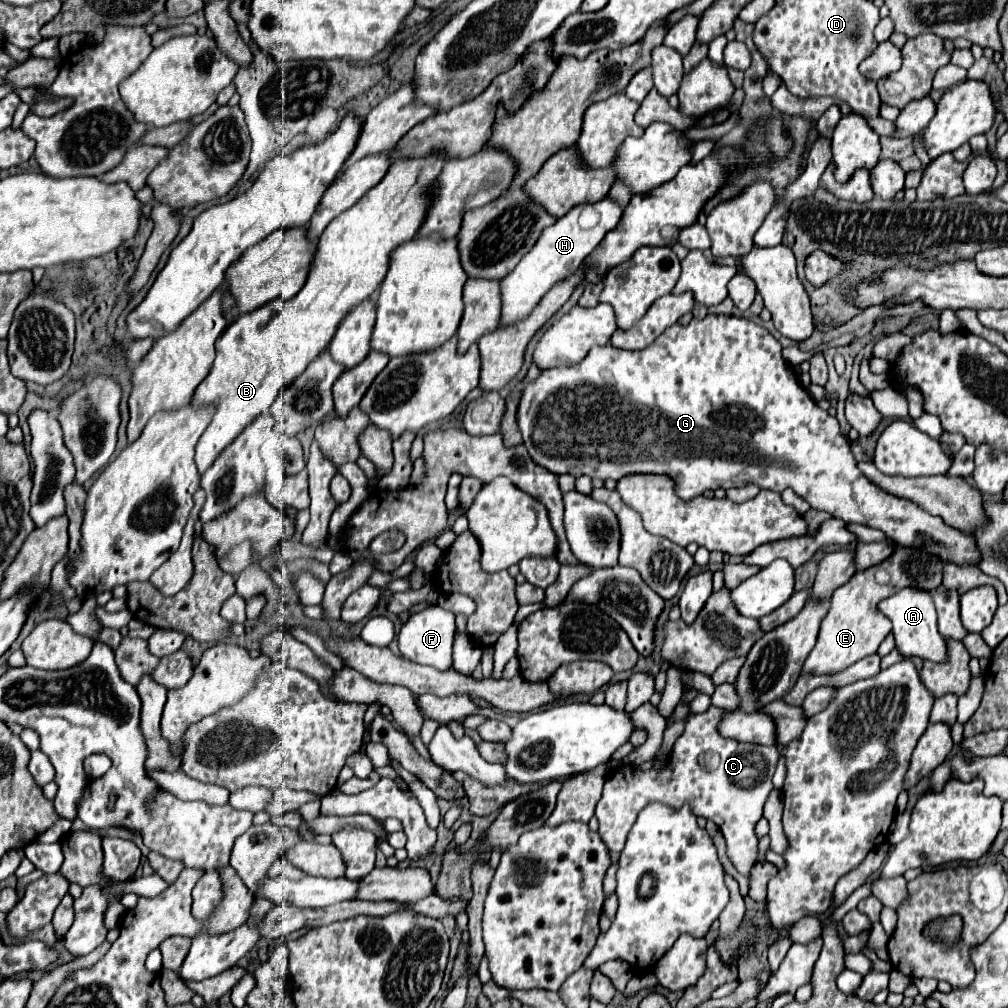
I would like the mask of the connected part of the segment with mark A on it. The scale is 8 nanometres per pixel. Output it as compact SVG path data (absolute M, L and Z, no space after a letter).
M902 588L894 596L880 602L880 610L892 622L892 634L896 638L896 650L904 658L922 658L930 662L948 662L948 646L940 636L936 626L936 608L932 604L932 596L928 592L920 592L916 588Z

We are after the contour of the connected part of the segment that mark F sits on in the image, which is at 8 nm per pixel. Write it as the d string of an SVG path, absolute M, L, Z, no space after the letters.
M430 606L424 612L414 614L398 634L398 648L400 654L416 664L428 664L436 670L450 670L452 668L452 640L454 640L454 614L440 608Z

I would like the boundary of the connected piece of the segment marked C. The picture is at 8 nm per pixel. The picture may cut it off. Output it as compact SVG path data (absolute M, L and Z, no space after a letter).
M710 706L710 710L706 710L704 714L690 714L688 722L686 722L686 730L676 740L664 770L660 770L660 772L658 770L640 770L640 768L622 764L622 766L614 768L612 774L608 774L608 778L604 782L602 798L596 806L596 818L600 824L598 834L602 834L604 844L612 852L624 850L626 836L628 836L638 812L646 808L648 804L660 802L660 804L680 808L680 804L688 802L692 806L694 816L698 816L698 818L702 816L706 820L712 820L720 828L720 832L726 838L726 854L728 854L730 862L734 864L734 868L740 874L748 876L748 868L752 868L752 864L756 862L756 848L758 848L758 840L754 836L754 826L762 818L762 806L774 788L772 776L774 776L776 764L778 764L778 750L776 750L776 746L746 744L746 742L722 738L716 732L716 724L720 722L720 716L724 716L724 714L726 712L720 712L720 708L716 708L716 706Z

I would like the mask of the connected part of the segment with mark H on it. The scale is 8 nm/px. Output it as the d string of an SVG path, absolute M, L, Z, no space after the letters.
M604 198L594 204L580 204L574 206L566 216L558 218L558 222L552 228L546 228L524 260L516 266L514 272L510 272L502 280L502 322L518 322L532 312L532 308L540 302L540 298L560 280L564 280L568 274L576 272L584 258L602 242L602 238L614 230L622 218L624 208L616 204L612 198Z

